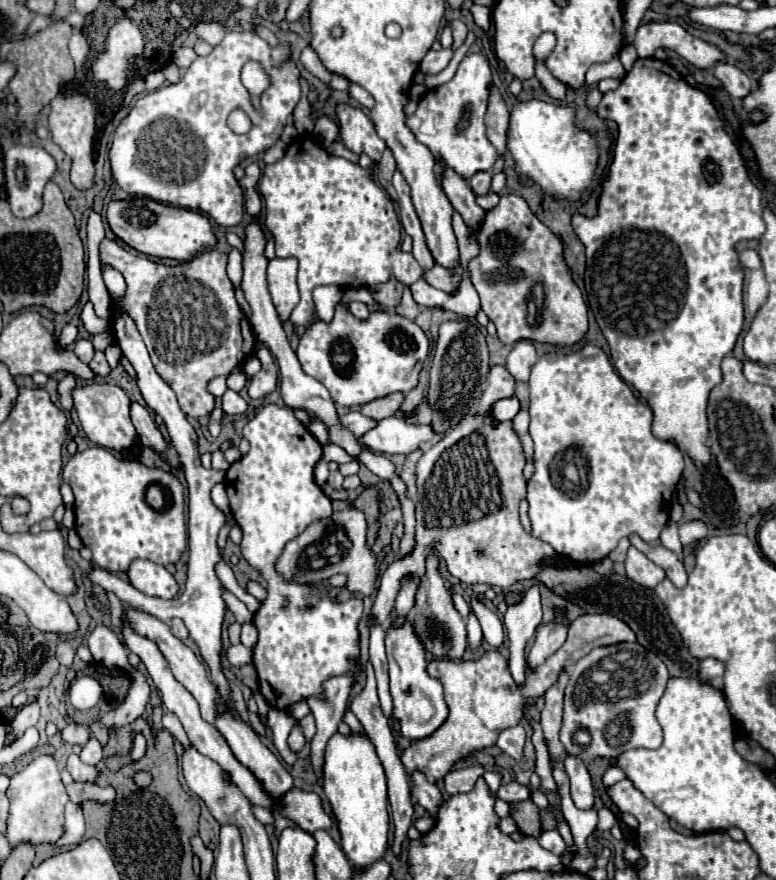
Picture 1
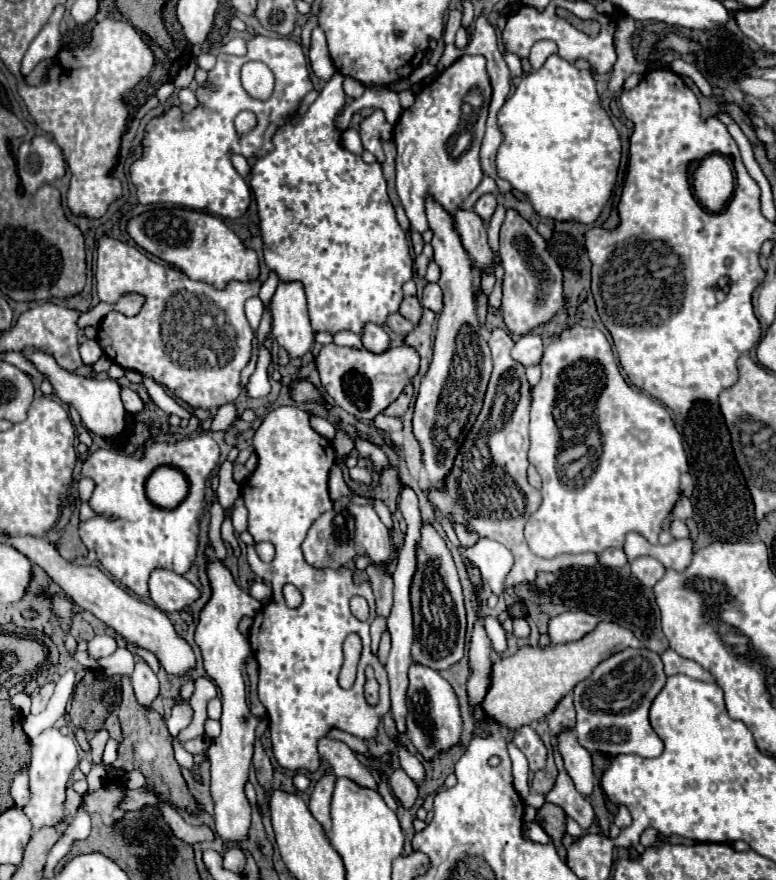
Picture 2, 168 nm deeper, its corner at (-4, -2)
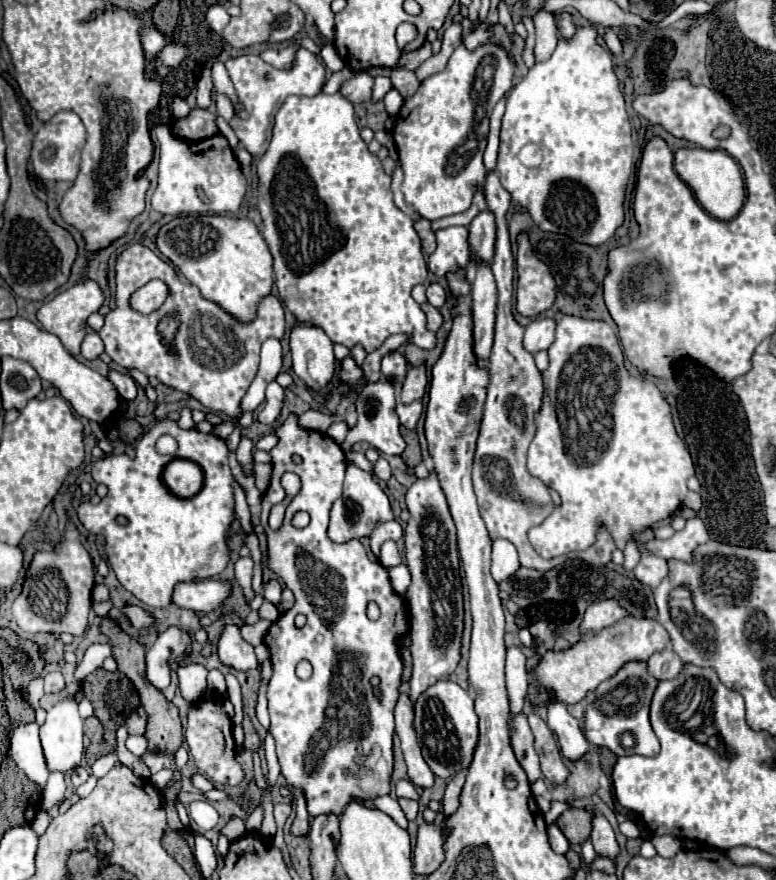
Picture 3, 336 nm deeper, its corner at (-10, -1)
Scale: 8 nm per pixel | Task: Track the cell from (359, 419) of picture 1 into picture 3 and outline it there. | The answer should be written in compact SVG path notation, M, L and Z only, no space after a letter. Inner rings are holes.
M422 400L412 402L412 404L402 404L402 402L396 404L396 414L398 414L398 418L400 418L400 424L404 424L404 426L410 428L410 430L416 428L416 424L418 424L418 420L420 420L420 416L422 416L422 410L424 410Z

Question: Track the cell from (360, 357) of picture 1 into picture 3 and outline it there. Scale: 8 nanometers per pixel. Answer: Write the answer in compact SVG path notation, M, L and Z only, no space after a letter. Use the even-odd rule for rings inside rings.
M350 356L340 364L340 376L342 376L342 380L348 386L360 386L358 388L358 400L356 400L358 422L356 422L354 428L350 428L350 432L348 432L342 448L344 450L350 450L354 442L368 442L368 444L372 444L382 454L400 456L404 452L404 448L406 448L406 442L404 442L400 430L398 430L400 422L398 422L396 412L394 412L394 406L396 406L396 390L390 384L390 380L382 378L380 382L366 382L362 378L360 366L356 366L356 362Z

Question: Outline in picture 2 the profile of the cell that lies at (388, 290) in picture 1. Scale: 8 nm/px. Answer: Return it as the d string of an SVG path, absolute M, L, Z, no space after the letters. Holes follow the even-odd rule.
M404 297L402 305L400 305L400 315L404 315L406 319L410 319L412 323L418 323L422 317L422 305L416 297Z

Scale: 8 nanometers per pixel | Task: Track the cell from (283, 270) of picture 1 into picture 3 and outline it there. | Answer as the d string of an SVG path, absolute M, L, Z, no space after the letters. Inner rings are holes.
M296 324L290 334L290 350L296 376L316 394L330 398L328 386L336 372L336 356L332 340L310 324Z

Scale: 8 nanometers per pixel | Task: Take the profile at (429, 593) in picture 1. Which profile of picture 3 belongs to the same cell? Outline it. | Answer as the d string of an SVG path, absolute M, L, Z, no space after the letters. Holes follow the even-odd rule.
M432 470L428 478L418 478L406 494L406 508L410 510L410 520L404 530L406 540L406 566L412 574L412 584L406 592L406 600L410 604L412 614L412 626L410 626L410 654L412 654L412 678L410 678L410 700L416 702L416 698L430 688L434 682L444 680L448 674L454 672L458 660L460 660L460 636L464 628L464 608L462 608L462 582L458 572L458 544L456 544L456 528L442 492L442 486L438 482L436 472Z

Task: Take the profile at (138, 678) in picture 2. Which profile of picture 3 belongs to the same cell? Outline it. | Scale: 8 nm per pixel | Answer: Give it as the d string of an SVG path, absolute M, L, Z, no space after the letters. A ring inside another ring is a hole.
M168 626L162 634L158 634L158 640L146 652L146 676L150 684L164 690L170 684L170 664L180 664L186 660L190 654L188 646L192 646L192 638L178 626Z

